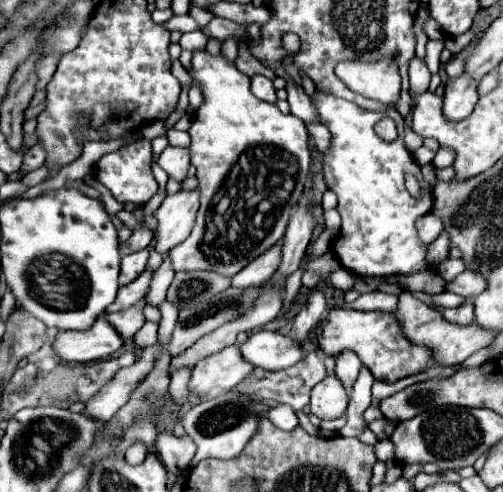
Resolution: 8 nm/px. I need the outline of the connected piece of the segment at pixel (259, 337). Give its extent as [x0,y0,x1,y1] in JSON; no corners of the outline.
[240,330,304,370]

